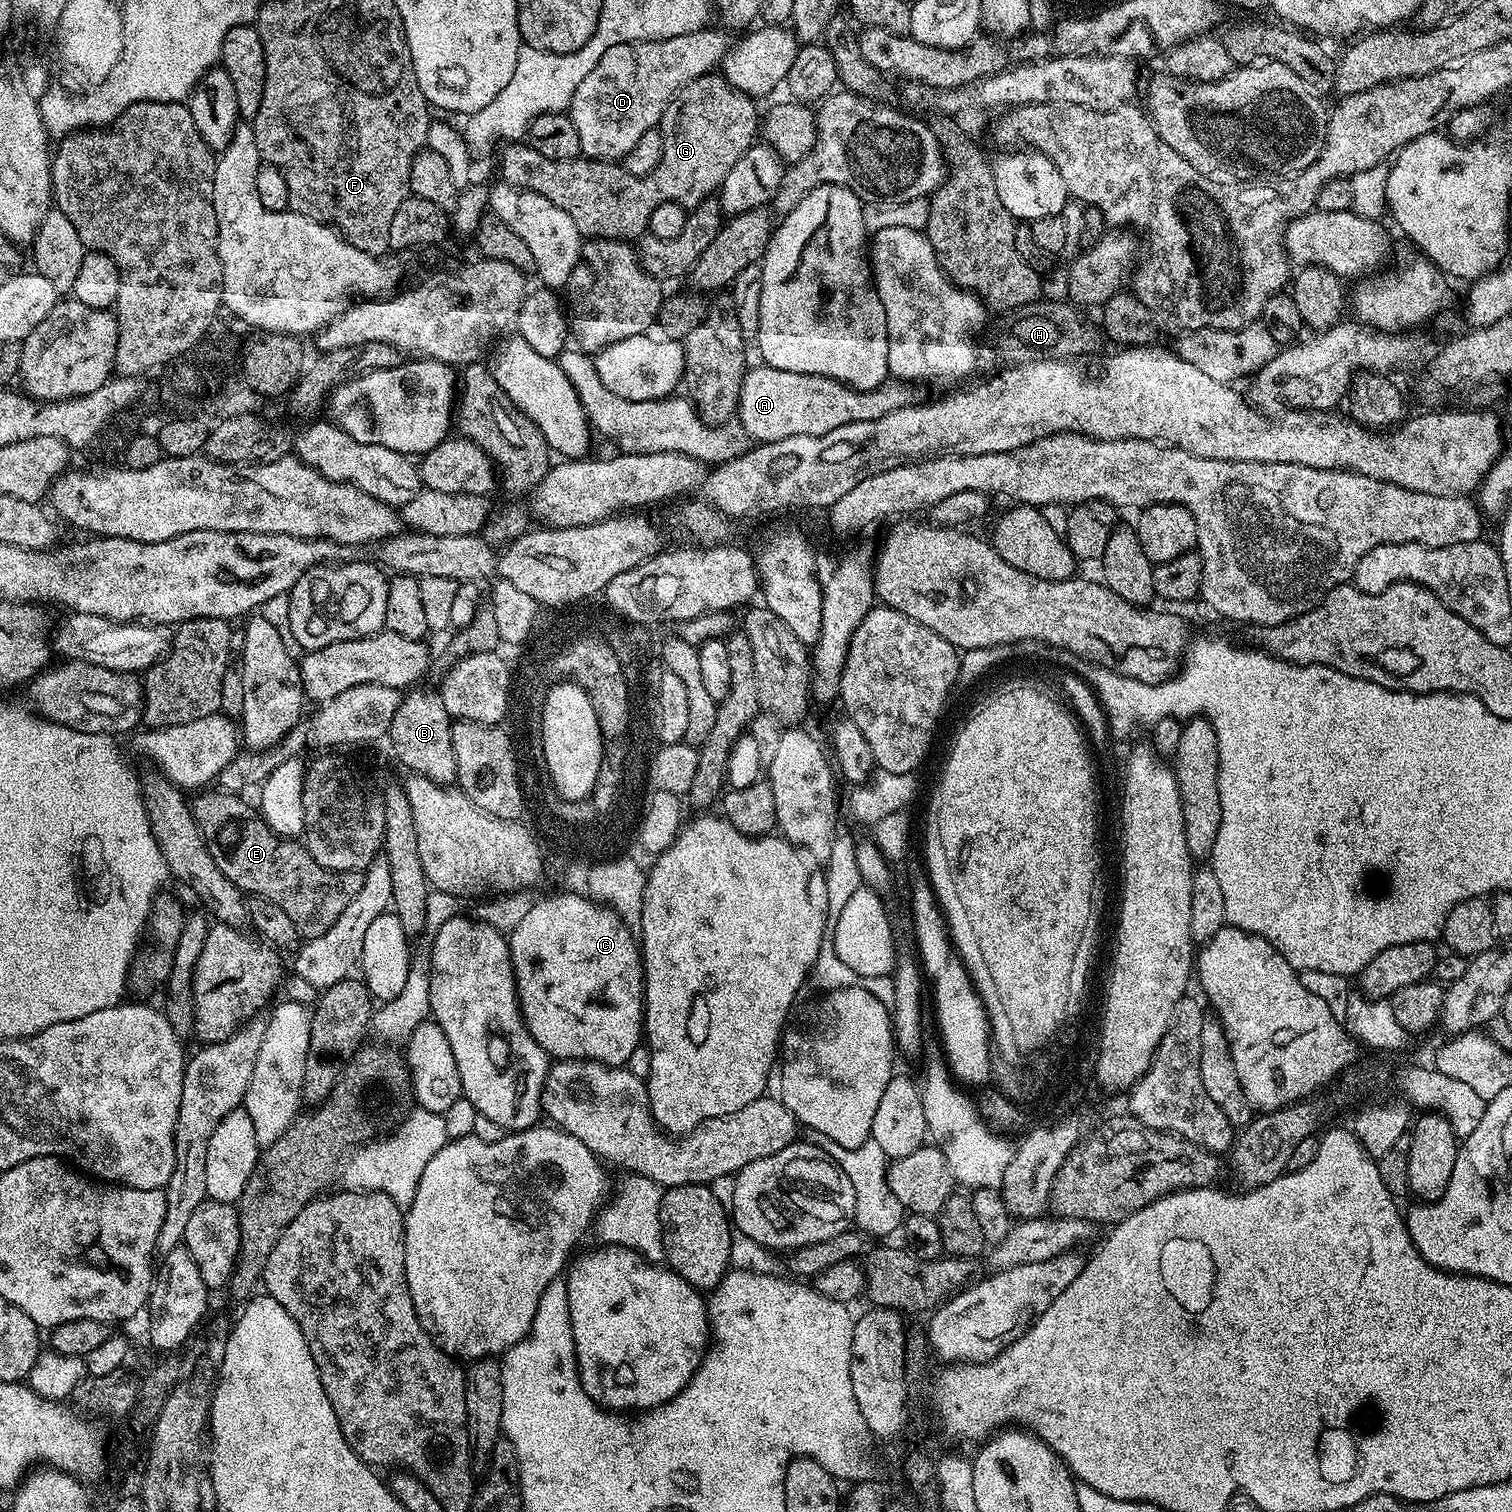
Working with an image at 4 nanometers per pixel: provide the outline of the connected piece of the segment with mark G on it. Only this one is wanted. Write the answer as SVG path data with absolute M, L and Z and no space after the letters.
M709 74L690 82L666 106L664 117L659 122L662 134L662 162L648 176L635 176L616 162L593 162L587 158L574 160L555 160L538 154L538 150L528 147L524 142L508 142L499 149L500 172L503 183L527 188L534 194L542 194L558 210L566 210L574 218L581 237L598 240L635 241L648 232L650 214L662 202L678 202L686 209L694 209L709 199L720 188L726 174L730 173L758 136L757 101L745 92L739 92L731 82L720 74Z

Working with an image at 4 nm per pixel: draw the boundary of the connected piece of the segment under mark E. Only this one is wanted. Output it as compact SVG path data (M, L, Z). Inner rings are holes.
M212 790L193 795L196 797L191 797L190 805L218 870L222 870L222 874L226 874L226 878L230 878L230 882L234 882L234 886L238 886L248 896L261 896L275 902L294 921L294 926L298 926L301 937L311 938L326 934L326 930L330 930L330 926L338 922L338 914L342 914L342 910L346 910L351 899L358 894L359 888L363 886L363 875L358 872L331 872L318 866L318 862L314 862L303 843L283 839L273 833L257 809L253 805L251 808L243 800L243 795L223 790L208 791Z

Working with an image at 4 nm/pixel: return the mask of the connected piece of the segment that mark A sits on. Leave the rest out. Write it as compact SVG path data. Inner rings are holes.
M759 366L760 368L749 367L744 374L744 381L740 387L740 406L738 409L738 424L743 428L745 436L753 441L769 444L770 442L778 442L782 438L790 438L794 434L810 434L811 436L821 436L822 434L830 434L830 430L838 430L838 426L846 426L850 422L862 422L863 420L873 420L874 418L882 418L884 414L890 414L899 408L907 408L913 403L914 397L907 383L904 382L885 382L878 385L874 390L869 392L855 392L853 388L848 388L844 384L838 383L837 380L831 380L825 376L815 376L814 374L794 374L790 370L778 370L777 368L769 368L767 366Z

